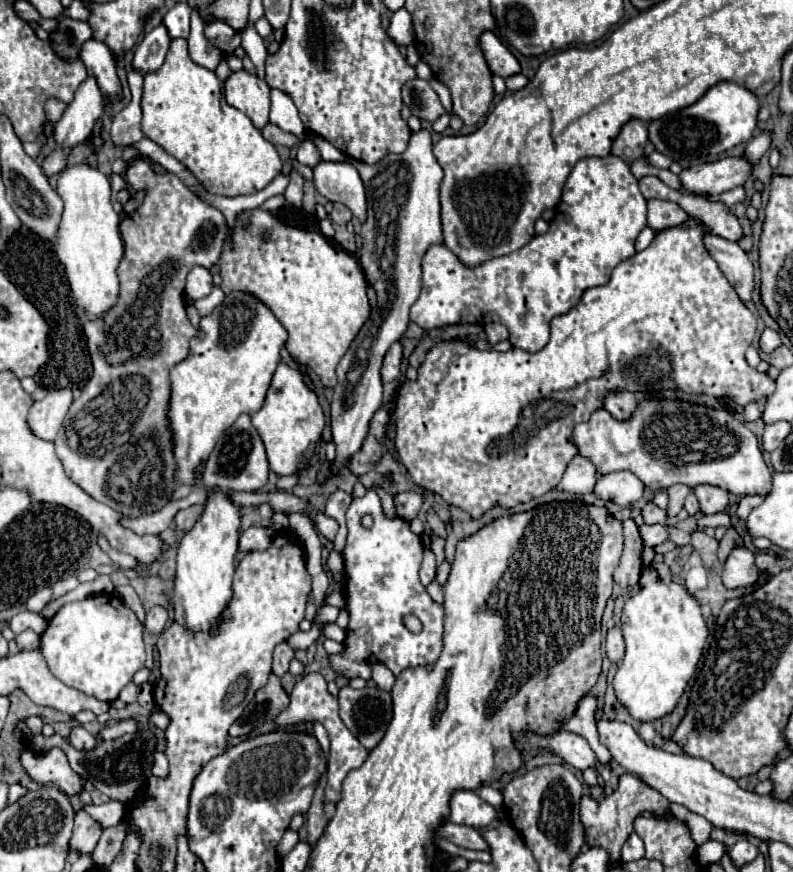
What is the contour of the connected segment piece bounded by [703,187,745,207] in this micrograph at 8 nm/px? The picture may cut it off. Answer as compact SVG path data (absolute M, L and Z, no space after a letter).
M735 187L731 191L723 191L719 195L703 195L703 197L709 199L709 201L719 201L719 203L725 203L727 207L733 207L733 205L745 201L745 189L743 187Z

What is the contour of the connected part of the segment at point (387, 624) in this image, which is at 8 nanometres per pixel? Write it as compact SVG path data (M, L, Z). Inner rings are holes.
M367 491L365 497L353 499L347 511L347 529L349 529L349 535L347 535L347 543L343 549L343 557L345 557L345 603L349 611L349 627L347 627L347 637L345 637L345 649L341 653L329 655L331 667L345 679L361 677L369 681L371 667L375 663L383 663L385 667L393 671L393 675L399 675L401 671L409 667L433 665L439 659L439 653L443 649L445 609L441 603L429 597L423 583L419 581L419 569L421 569L421 559L425 551L421 535L413 533L405 519L401 517L389 519L375 491ZM365 513L371 513L375 519L375 525L371 529L365 529L361 525L361 517ZM405 615L415 615L423 623L423 629L419 633L411 633L403 623Z

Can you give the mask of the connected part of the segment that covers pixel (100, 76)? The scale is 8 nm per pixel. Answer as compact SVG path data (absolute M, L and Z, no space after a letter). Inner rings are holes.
M89 39L81 45L81 53L79 53L81 61L87 67L87 73L93 75L101 87L103 93L107 93L111 99L119 97L121 85L115 73L115 59L109 51L109 47L103 41L97 39Z

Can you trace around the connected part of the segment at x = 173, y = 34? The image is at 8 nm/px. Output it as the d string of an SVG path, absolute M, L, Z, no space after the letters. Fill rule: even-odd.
M177 3L173 9L169 9L169 13L163 19L163 25L167 27L171 39L189 37L189 17L191 17L191 7L187 3Z

